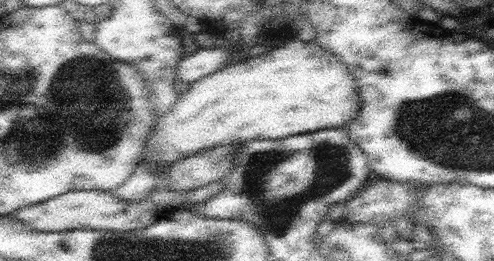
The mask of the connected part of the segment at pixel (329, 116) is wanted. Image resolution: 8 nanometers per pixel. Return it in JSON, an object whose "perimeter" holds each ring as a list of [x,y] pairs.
{"perimeter":[[[312,35],[311,38],[313,40],[309,42],[301,42],[295,38],[285,46],[271,50],[259,58],[239,62],[235,66],[226,65],[225,68],[191,84],[188,91],[180,93],[169,113],[159,114],[157,121],[152,124],[139,165],[149,164],[149,168],[158,165],[162,170],[155,173],[155,176],[160,179],[173,162],[223,144],[245,145],[253,140],[283,140],[309,132],[347,128],[359,115],[360,88],[357,79],[338,56],[327,52]]]}

